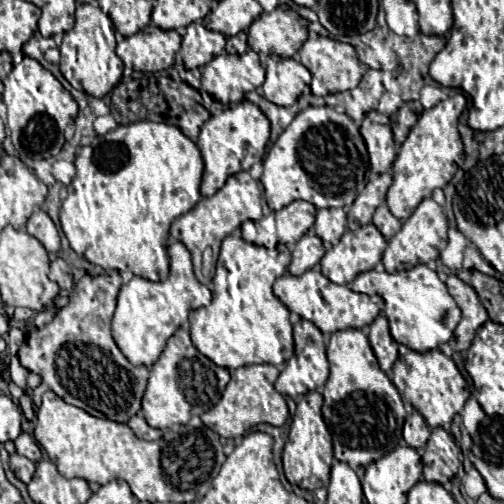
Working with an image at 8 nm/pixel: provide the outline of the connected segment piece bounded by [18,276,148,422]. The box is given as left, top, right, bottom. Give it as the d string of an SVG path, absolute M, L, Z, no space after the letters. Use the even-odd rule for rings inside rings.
M84 276L74 286L70 294L72 298L70 304L60 308L50 324L26 334L26 340L18 350L18 358L24 368L42 376L42 382L34 388L34 394L32 394L32 400L36 406L40 406L40 396L46 390L52 390L64 402L78 406L92 416L108 418L114 422L128 422L132 416L140 412L140 400L146 390L148 370L146 366L132 366L126 360L126 356L118 350L116 342L112 340L112 332L110 332L110 322L112 322L112 314L116 308L116 296L119 290L116 282L110 282L104 276Z

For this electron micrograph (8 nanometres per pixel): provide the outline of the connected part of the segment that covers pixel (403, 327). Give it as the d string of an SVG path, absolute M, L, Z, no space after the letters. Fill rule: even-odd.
M418 264L408 272L396 274L388 274L383 269L366 271L356 277L350 288L367 295L380 294L386 302L384 316L388 318L392 338L416 352L436 350L440 344L446 344L462 318L462 312L446 284L438 278L436 270L430 270L426 264Z

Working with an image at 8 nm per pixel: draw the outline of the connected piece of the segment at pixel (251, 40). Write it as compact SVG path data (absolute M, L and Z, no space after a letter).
M278 6L270 14L264 12L248 28L248 44L252 50L282 58L292 58L306 38L308 22L284 6Z

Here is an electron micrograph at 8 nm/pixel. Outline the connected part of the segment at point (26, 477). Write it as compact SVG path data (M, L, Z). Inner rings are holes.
M12 454L12 456L10 456L10 468L12 468L12 472L14 472L24 484L28 484L28 482L32 480L32 476L34 476L36 464L34 464L32 460L20 456L20 454Z

